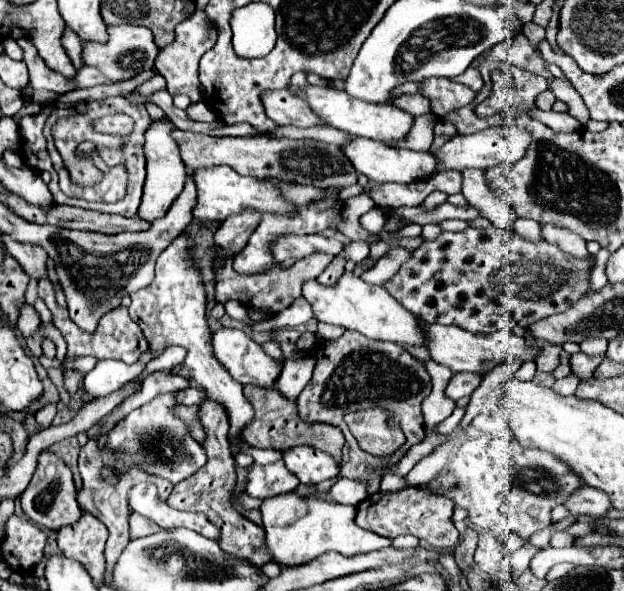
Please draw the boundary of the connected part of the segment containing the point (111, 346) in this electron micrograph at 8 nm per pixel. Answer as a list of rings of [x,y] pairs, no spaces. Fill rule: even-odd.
[[[42,279],[38,281],[38,295],[40,299],[48,305],[48,309],[52,311],[52,319],[54,319],[54,325],[56,329],[60,329],[62,337],[66,339],[68,343],[68,357],[80,357],[80,355],[92,355],[96,359],[120,359],[124,363],[136,363],[140,353],[144,353],[148,349],[148,341],[146,337],[142,335],[140,327],[130,319],[128,315],[128,309],[126,307],[118,307],[110,313],[106,313],[100,323],[98,323],[98,329],[94,333],[86,333],[82,329],[78,329],[78,325],[74,321],[70,321],[68,317],[68,311],[60,309],[54,301],[54,287],[48,279]]]

